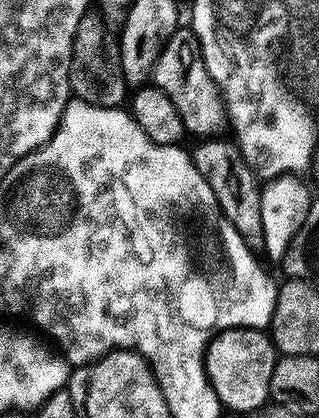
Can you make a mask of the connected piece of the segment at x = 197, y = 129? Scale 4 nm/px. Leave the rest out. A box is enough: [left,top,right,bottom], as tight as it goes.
[153,26,228,138]

